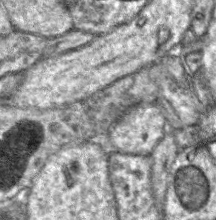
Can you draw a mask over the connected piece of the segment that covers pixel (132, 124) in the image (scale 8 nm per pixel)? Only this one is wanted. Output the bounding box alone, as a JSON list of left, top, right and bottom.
[108,103,168,155]

